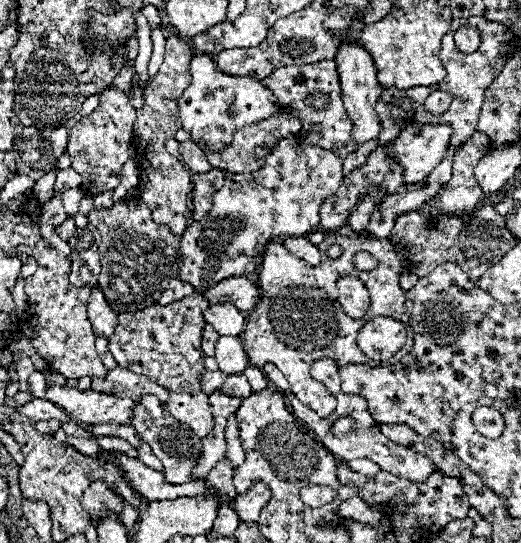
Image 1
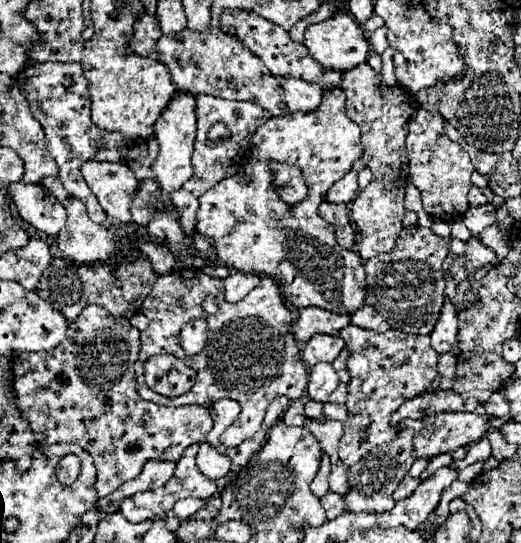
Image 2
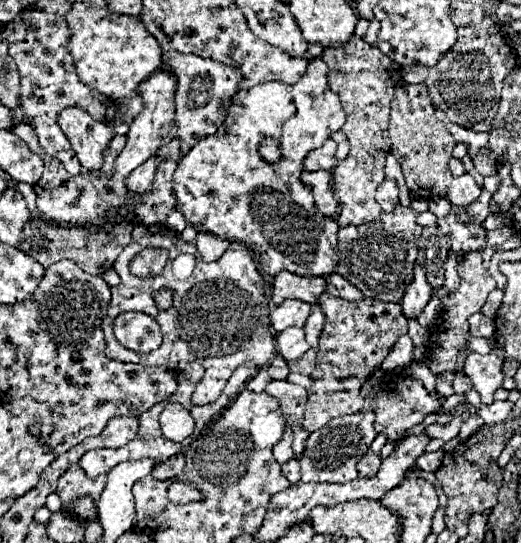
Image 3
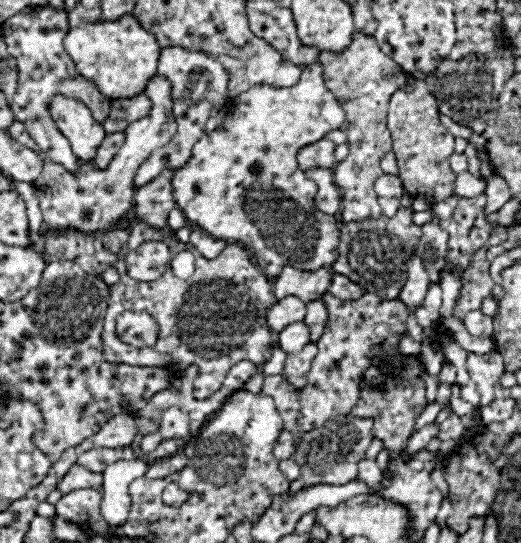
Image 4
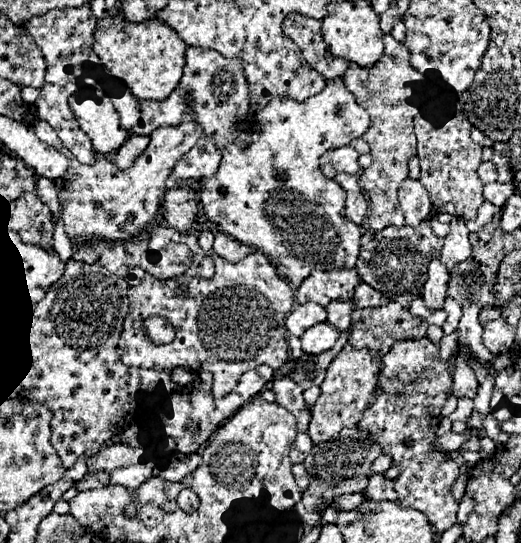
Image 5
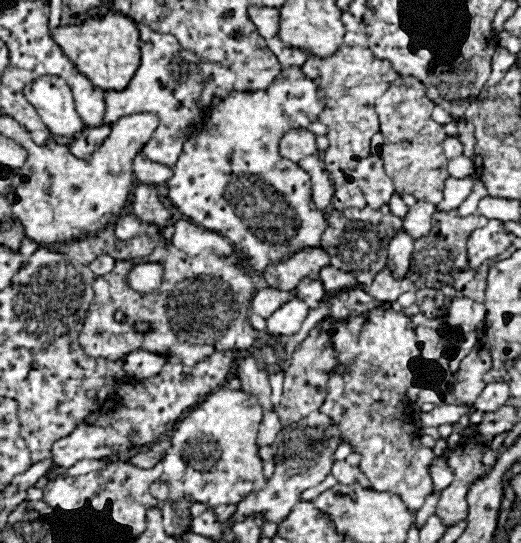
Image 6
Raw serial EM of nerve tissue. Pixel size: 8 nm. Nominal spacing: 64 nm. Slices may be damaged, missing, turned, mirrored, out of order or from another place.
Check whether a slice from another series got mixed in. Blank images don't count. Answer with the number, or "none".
none

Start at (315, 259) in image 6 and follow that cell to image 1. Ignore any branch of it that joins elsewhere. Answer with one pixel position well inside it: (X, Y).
(240, 291)

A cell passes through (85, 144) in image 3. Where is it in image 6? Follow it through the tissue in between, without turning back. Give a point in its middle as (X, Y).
(50, 95)

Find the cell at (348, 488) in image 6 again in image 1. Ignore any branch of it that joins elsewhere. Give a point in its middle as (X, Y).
(161, 521)

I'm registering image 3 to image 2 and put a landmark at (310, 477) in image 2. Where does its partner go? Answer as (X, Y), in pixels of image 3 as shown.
(274, 444)

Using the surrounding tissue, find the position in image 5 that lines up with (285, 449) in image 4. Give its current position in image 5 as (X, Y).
(302, 456)

